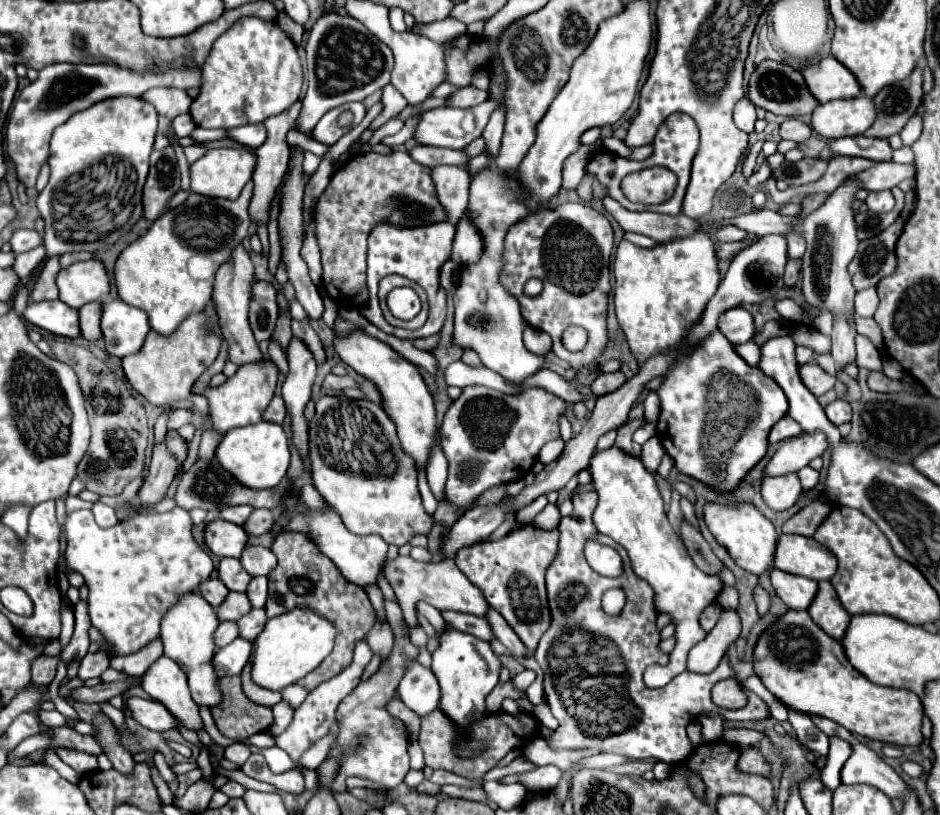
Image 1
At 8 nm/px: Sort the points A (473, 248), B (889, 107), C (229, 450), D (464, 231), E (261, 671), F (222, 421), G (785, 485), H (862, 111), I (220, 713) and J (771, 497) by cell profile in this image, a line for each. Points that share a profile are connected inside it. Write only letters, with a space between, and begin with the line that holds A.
A D
B
C
E
F
G J
H
I

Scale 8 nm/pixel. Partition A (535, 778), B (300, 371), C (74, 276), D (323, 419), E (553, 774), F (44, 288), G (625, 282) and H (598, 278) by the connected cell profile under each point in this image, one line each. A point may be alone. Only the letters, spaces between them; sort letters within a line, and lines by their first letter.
A E
B
C
D
F
G
H

